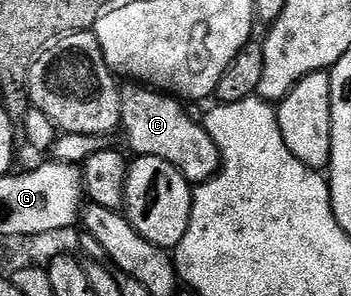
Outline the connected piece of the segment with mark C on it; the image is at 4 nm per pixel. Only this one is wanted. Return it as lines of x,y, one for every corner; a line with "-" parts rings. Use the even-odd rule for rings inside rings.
127,84
122,87
121,130
127,133
127,142
136,155
165,160
173,164
181,176
192,184
208,182
219,172
221,165
217,144
209,136
203,122
189,120
184,103
171,95
156,92
143,84

